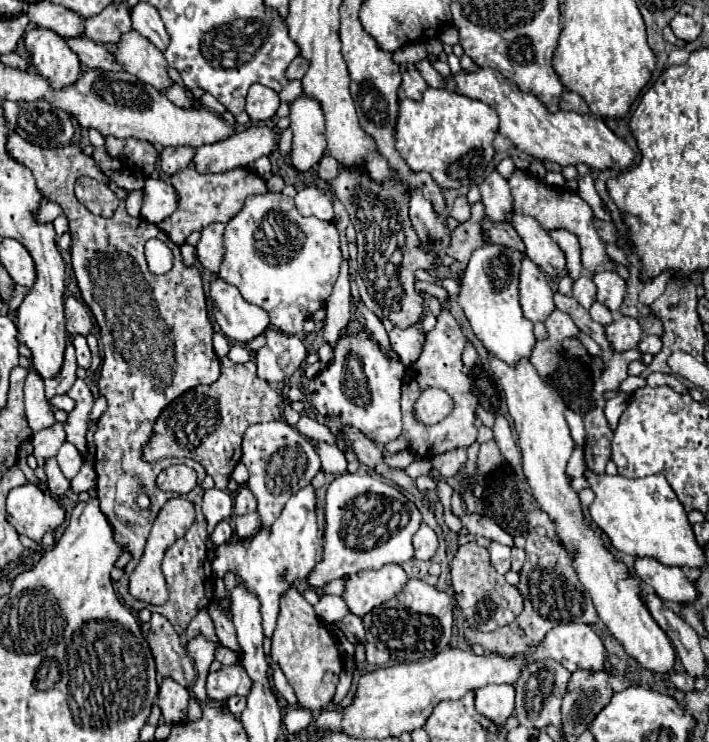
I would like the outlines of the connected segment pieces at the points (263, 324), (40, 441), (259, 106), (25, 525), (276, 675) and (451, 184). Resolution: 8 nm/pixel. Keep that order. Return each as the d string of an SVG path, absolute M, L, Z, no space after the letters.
M216 279L210 285L210 297L214 301L214 319L218 321L222 333L232 339L246 343L258 335L262 335L268 325L268 313L248 301L236 291L236 287Z
M55 410L55 424L53 427L48 427L48 429L42 429L38 433L32 435L32 445L34 445L34 455L38 459L38 465L42 467L44 461L48 457L54 457L60 449L60 445L66 441L66 433L62 429L62 423L66 421L68 413L62 410Z
M252 85L246 97L246 113L250 115L250 119L256 121L266 121L270 117L274 117L274 113L278 111L280 99L278 93L272 91L270 87L264 85Z
M22 485L8 493L6 501L8 523L20 533L36 543L44 533L54 531L66 519L66 511L60 505L60 499L52 497L48 491L40 491L36 485Z
M272 663L272 665L270 665L270 669L272 669L272 683L274 683L276 693L278 693L282 699L286 699L286 703L288 703L290 707L296 707L296 697L294 697L294 691L292 691L292 687L288 685L288 681L286 681L284 673L280 671L278 663Z
M448 89L424 91L422 101L400 101L394 139L396 151L412 171L426 171L442 189L470 187L482 181L494 157L492 141L498 131L498 115L482 101L452 93Z

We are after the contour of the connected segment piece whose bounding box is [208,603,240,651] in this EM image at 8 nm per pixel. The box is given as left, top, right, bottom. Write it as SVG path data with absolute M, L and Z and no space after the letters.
M212 603L208 607L212 619L214 619L214 625L216 625L216 635L218 635L218 641L220 645L228 647L230 651L240 651L240 645L238 645L238 639L236 639L236 629L232 627L232 621L222 613L222 609Z

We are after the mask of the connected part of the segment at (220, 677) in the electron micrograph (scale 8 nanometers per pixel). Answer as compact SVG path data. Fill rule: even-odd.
M230 665L222 667L216 673L208 673L206 691L210 699L222 699L228 701L232 695L248 695L252 681L248 679L242 665Z

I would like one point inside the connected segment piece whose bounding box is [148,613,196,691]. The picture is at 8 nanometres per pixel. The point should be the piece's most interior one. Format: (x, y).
(172, 661)

